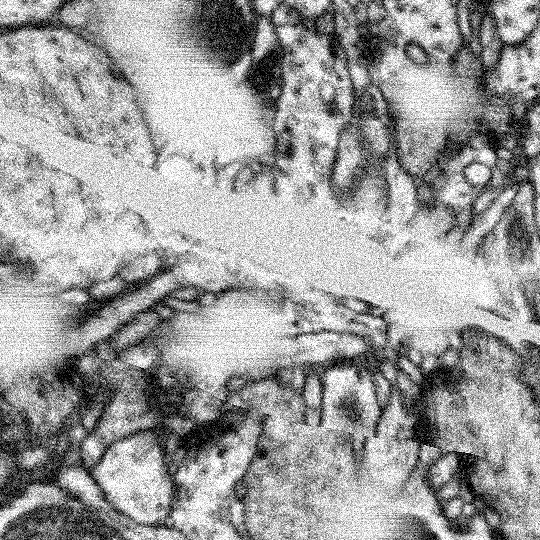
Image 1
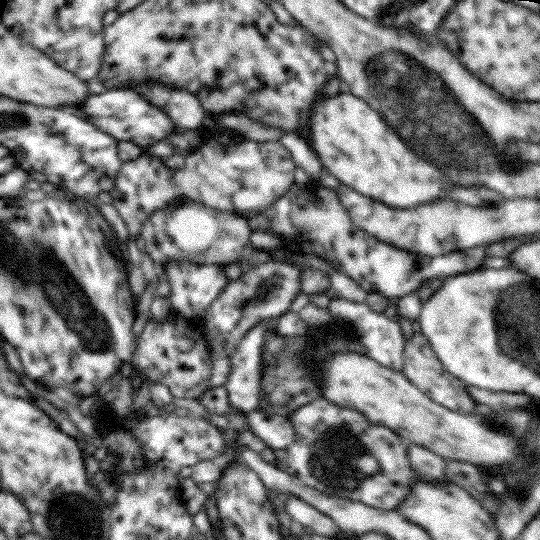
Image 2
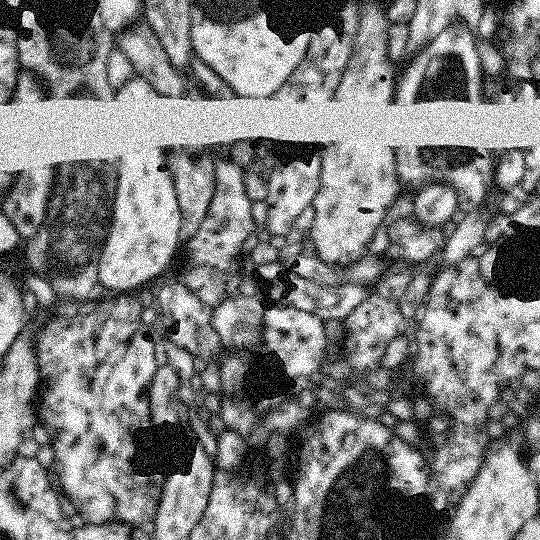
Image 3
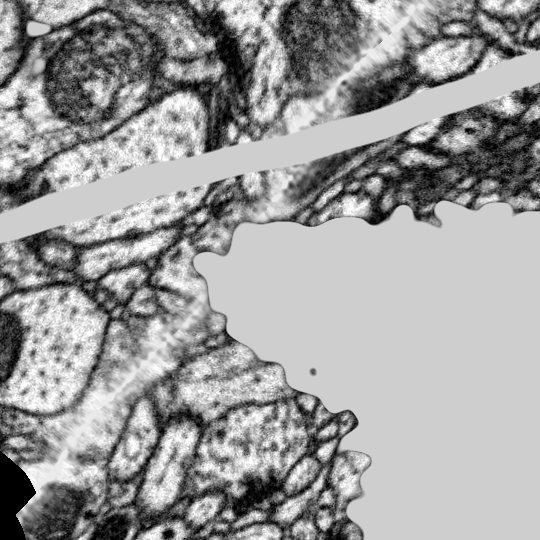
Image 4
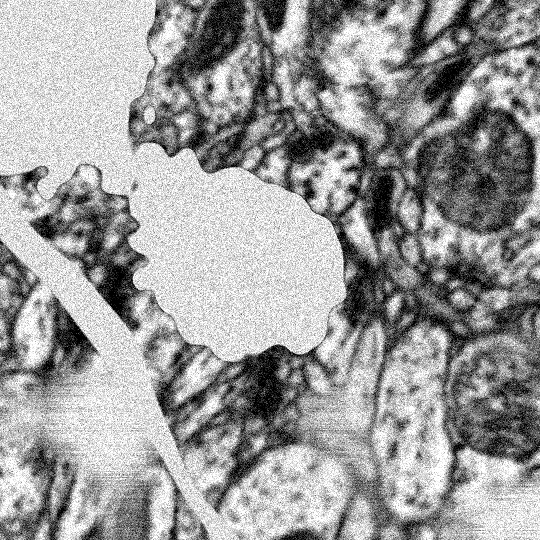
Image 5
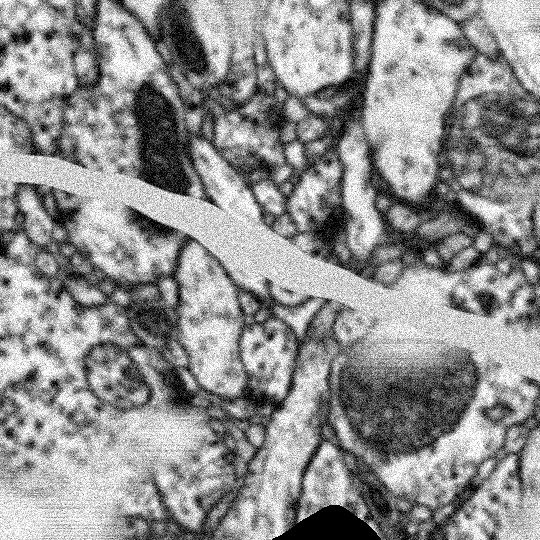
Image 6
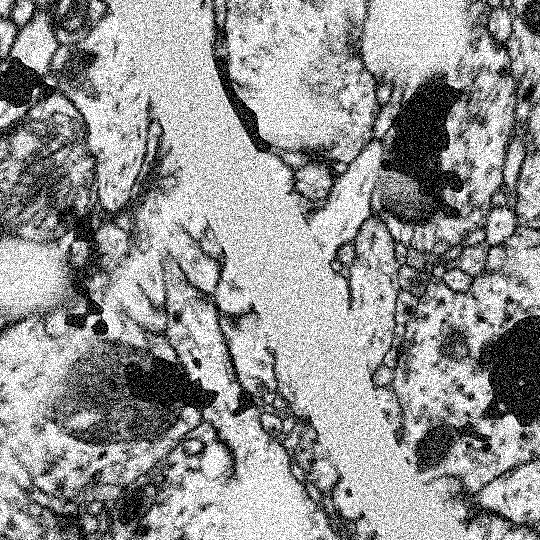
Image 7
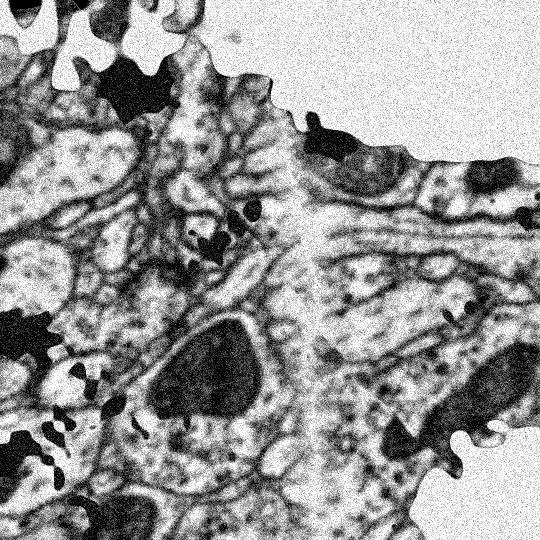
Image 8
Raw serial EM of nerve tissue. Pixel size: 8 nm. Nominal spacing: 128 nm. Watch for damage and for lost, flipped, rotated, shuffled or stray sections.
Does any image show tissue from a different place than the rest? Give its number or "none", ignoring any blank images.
1

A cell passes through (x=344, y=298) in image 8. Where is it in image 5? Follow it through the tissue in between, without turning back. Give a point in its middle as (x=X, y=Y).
(x=324, y=178)

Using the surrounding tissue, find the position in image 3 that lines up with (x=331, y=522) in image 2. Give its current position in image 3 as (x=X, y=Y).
(x=494, y=59)

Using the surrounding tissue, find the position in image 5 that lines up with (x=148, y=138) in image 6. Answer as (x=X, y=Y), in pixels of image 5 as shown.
(x=161, y=365)

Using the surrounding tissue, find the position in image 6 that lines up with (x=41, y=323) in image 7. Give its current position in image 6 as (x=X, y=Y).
(x=482, y=261)

